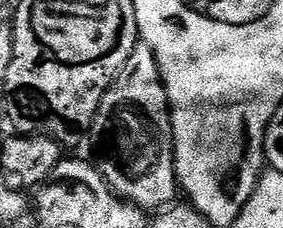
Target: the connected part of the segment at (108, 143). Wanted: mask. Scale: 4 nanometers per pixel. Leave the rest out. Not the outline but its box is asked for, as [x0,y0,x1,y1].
[91,44,178,210]

